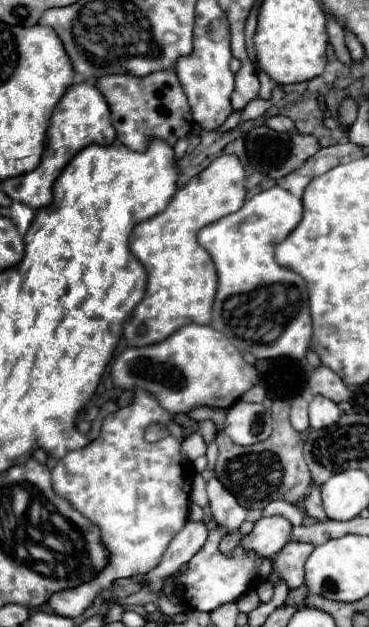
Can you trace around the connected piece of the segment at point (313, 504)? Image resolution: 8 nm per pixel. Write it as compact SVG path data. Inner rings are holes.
M313 484L309 494L305 496L303 500L303 510L311 516L311 518L317 518L317 520L327 520L325 512L323 512L323 506L321 506L321 490L319 490L319 484Z

